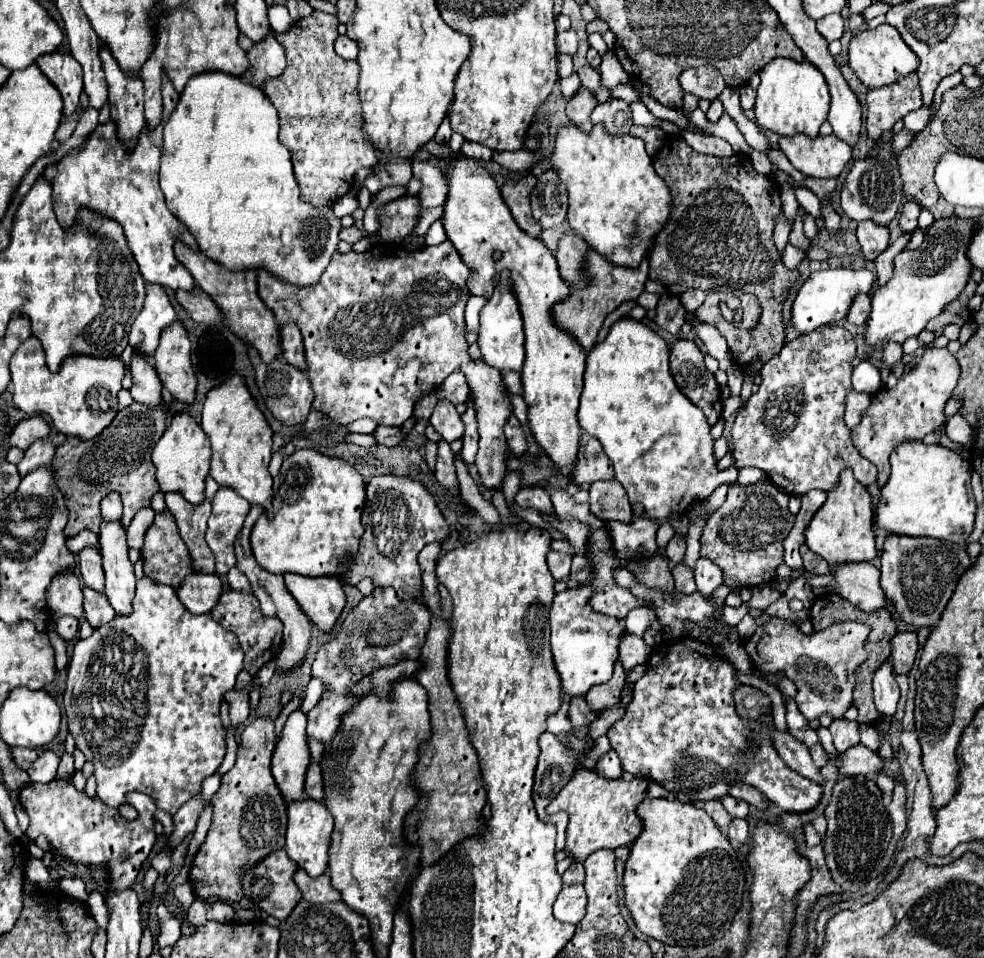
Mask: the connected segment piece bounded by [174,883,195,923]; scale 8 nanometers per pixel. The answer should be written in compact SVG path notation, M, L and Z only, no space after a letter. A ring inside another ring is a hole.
M184 883L184 885L176 885L174 887L174 897L180 901L182 907L182 921L186 923L186 909L190 907L195 899L194 891L191 883Z

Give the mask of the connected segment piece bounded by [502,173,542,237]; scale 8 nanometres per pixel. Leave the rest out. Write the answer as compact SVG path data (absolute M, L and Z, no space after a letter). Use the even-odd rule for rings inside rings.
M532 173L514 181L506 181L502 187L502 197L506 205L510 207L518 227L524 229L532 237L540 237L542 227L534 221L532 211L530 211L530 193L534 185L536 185L536 177Z

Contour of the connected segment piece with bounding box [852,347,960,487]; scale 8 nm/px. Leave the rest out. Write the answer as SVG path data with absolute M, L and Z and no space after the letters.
M926 349L920 363L902 375L892 389L880 389L872 395L870 407L862 413L860 423L852 429L854 447L862 457L872 461L878 467L878 487L884 487L890 477L890 451L906 439L924 439L928 433L934 433L946 423L944 405L952 397L952 391L958 383L960 367L956 357L948 349Z

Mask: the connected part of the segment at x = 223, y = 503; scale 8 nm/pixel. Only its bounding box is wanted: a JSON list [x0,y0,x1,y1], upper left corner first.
[206,489,250,577]

